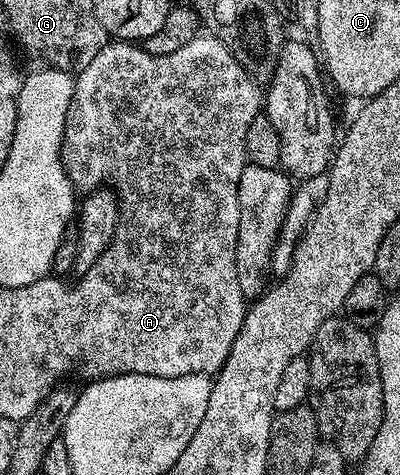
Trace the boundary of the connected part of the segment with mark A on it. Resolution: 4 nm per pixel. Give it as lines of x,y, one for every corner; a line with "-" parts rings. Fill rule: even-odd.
198,36
191,40
191,44
183,44
179,52
166,54
152,54
132,42
109,40
97,53
95,60
91,60
91,64
80,67
73,84
71,108
67,108
67,120
63,128
63,168
78,191
88,192
108,184
117,196
121,215
117,220
115,236
99,260
95,260
89,271
76,279
78,282
68,282
64,277
57,276
59,297
51,298
51,301
59,303
59,312
57,318
53,318
53,326
49,326
49,331
61,338
61,342
57,342
57,350
53,350
53,366
59,367
62,376
68,375
76,362
81,362
81,370
89,380
111,374
146,374
160,378
188,374
213,376
221,370
231,352
231,344
235,344
235,336
239,334
247,309
247,299
239,288
239,276
235,272
235,244
239,236
239,176
243,176
243,168
247,165
247,128
251,128
251,120
255,120
255,116
263,110
263,94
257,91
256,85
258,83
238,64
237,57
218,38
212,36

